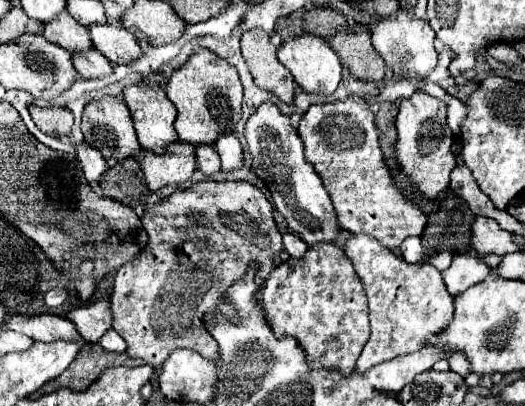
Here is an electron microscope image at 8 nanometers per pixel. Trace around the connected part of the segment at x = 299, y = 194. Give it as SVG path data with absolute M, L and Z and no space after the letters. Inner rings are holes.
M263 102L261 110L255 110L253 118L245 122L245 138L253 156L253 172L267 184L271 202L287 220L289 230L299 234L307 246L337 242L341 228L337 224L333 202L313 164L305 160L303 142L297 130L291 126L291 118L285 116L277 104Z

